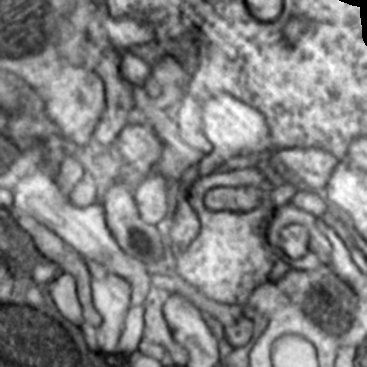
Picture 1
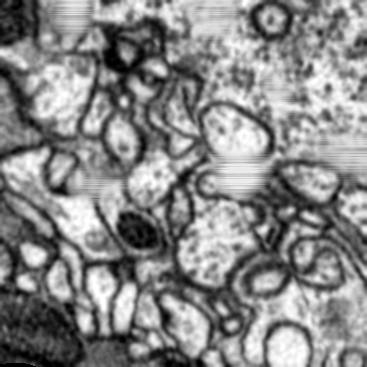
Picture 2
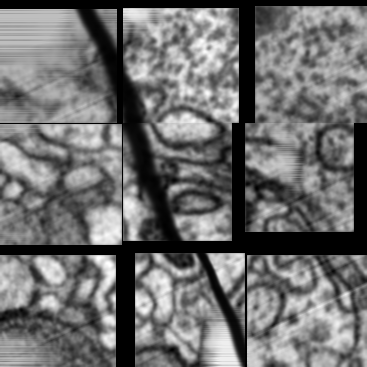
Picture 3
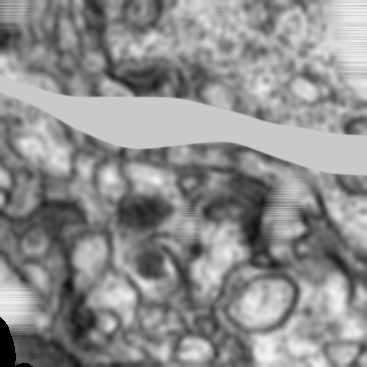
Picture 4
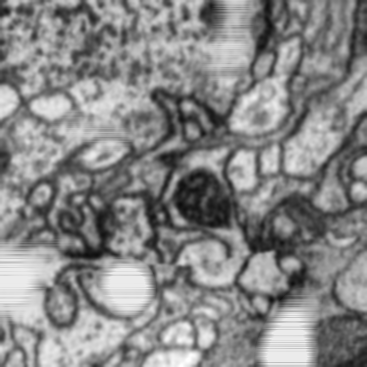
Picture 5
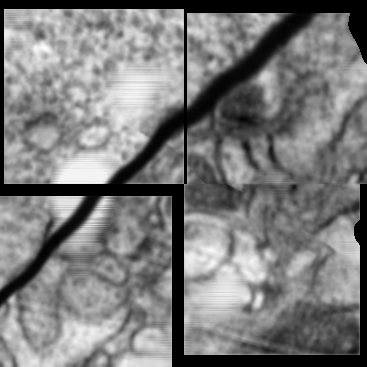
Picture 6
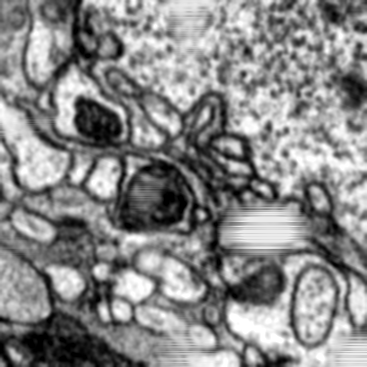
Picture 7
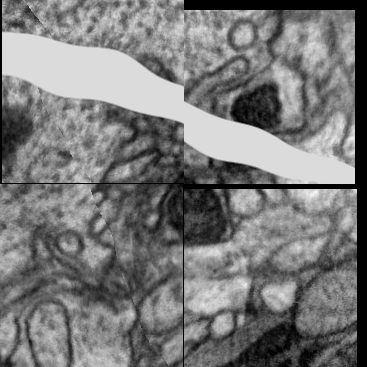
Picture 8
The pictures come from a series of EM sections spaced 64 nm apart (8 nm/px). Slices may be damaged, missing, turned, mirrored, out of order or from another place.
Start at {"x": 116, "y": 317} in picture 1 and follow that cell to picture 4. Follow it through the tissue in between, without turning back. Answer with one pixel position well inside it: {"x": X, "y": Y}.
{"x": 106, "y": 323}

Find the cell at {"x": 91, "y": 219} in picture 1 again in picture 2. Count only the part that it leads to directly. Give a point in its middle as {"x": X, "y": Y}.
{"x": 24, "y": 175}

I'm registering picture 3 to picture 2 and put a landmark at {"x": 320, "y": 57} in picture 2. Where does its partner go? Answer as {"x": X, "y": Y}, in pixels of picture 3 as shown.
{"x": 313, "y": 52}

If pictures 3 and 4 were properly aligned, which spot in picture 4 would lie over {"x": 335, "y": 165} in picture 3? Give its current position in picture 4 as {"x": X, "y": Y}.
{"x": 355, "y": 190}

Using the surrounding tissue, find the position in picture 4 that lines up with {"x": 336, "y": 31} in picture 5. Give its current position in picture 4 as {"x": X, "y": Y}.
{"x": 21, "y": 22}

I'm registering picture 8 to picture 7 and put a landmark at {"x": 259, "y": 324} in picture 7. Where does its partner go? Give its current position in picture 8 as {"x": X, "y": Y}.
{"x": 100, "y": 366}

